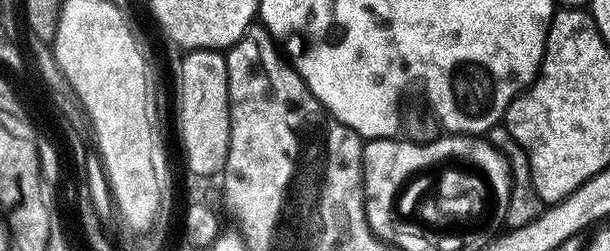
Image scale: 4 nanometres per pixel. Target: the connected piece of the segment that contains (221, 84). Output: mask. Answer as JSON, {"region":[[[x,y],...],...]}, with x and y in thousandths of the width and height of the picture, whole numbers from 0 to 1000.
{"region":[[[338,191],[331,211],[321,199],[316,223],[303,243],[302,303],[292,295],[298,327],[298,478],[302,566],[308,598],[298,614],[303,649],[313,641],[323,685],[348,685],[354,669],[367,669],[377,598],[377,422],[374,418],[374,231],[366,203]]]}

